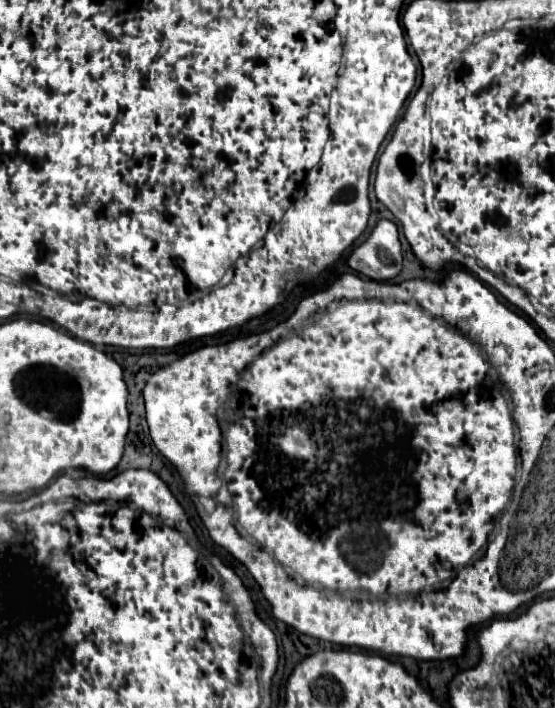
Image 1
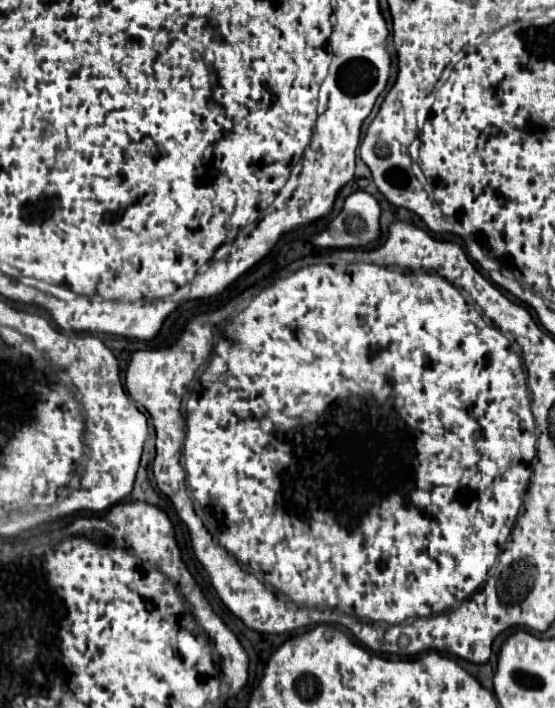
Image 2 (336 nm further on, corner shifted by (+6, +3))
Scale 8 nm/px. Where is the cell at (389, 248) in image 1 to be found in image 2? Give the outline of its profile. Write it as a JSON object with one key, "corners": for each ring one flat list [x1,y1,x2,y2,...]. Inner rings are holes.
{"corners":[[354,192,328,228,312,236,312,242,318,248,366,248,378,238,380,204,368,192]]}

